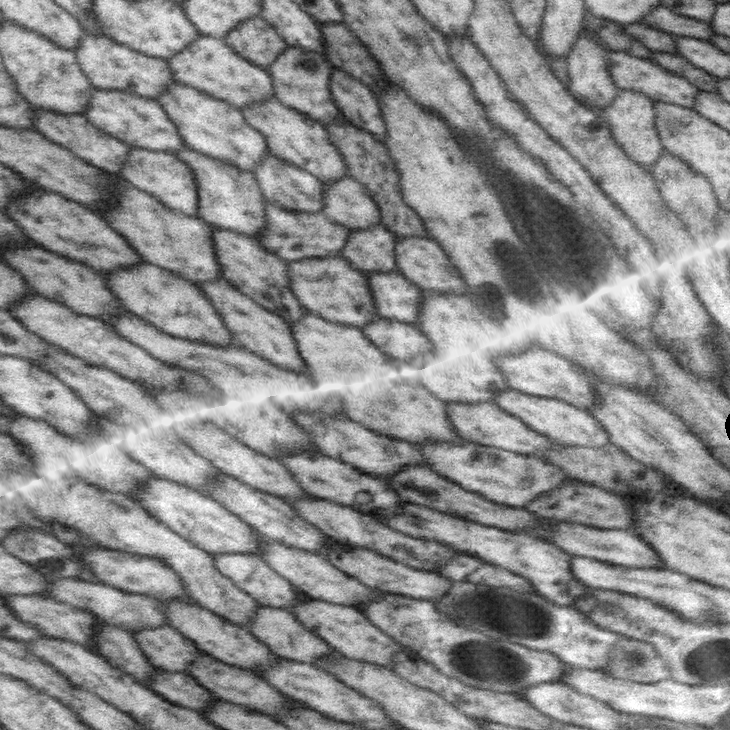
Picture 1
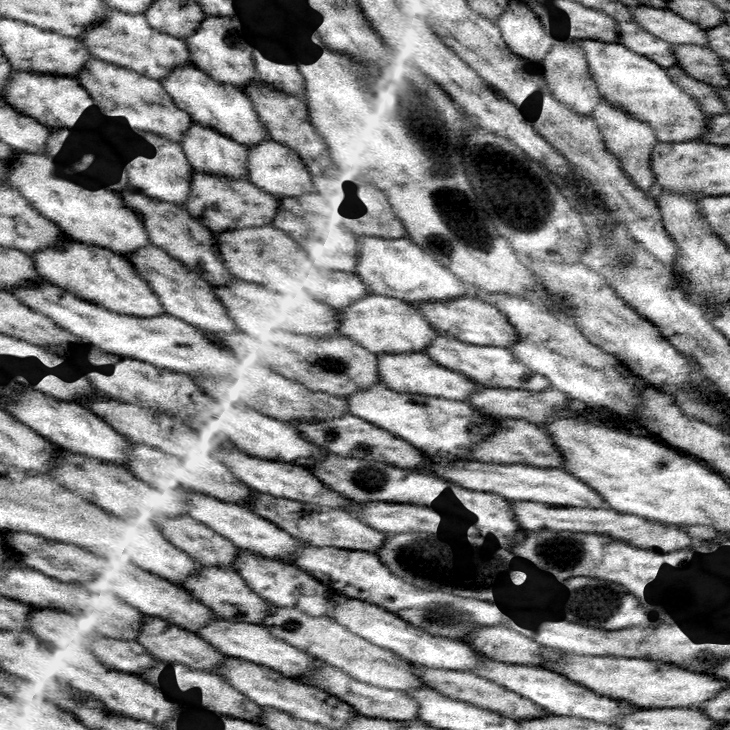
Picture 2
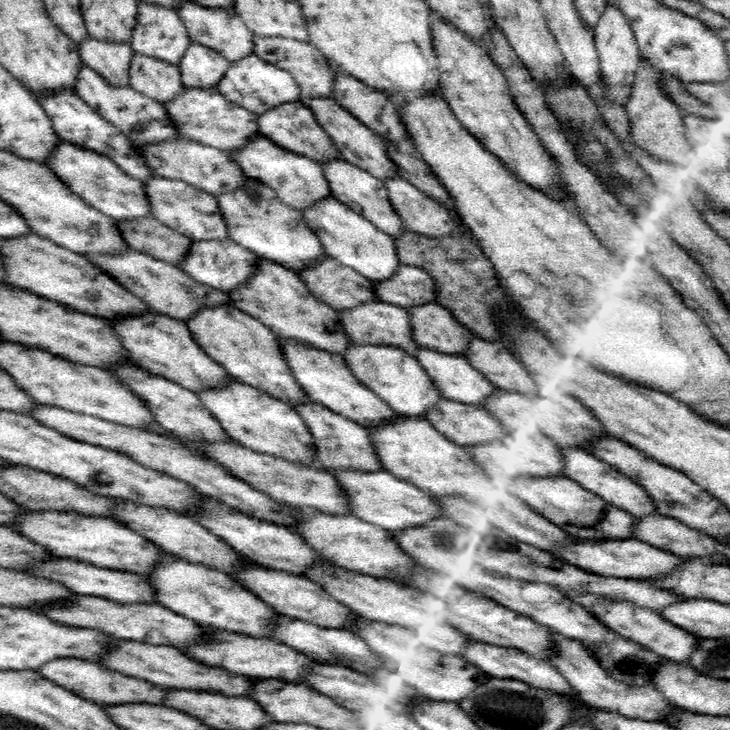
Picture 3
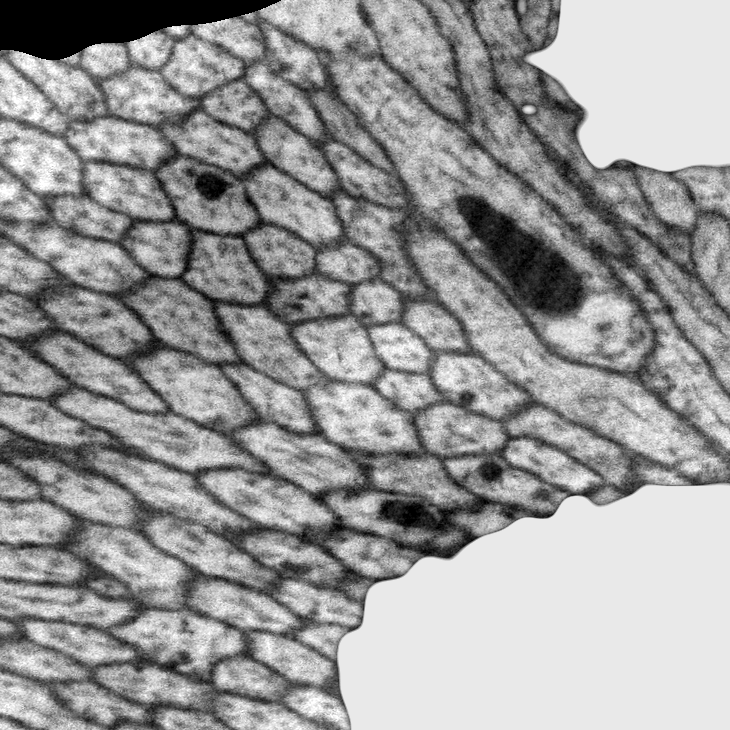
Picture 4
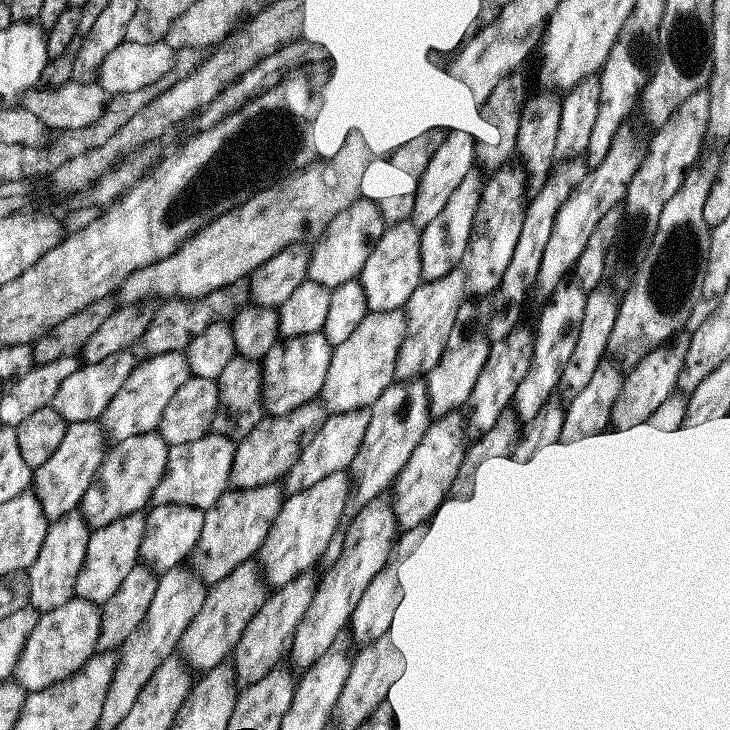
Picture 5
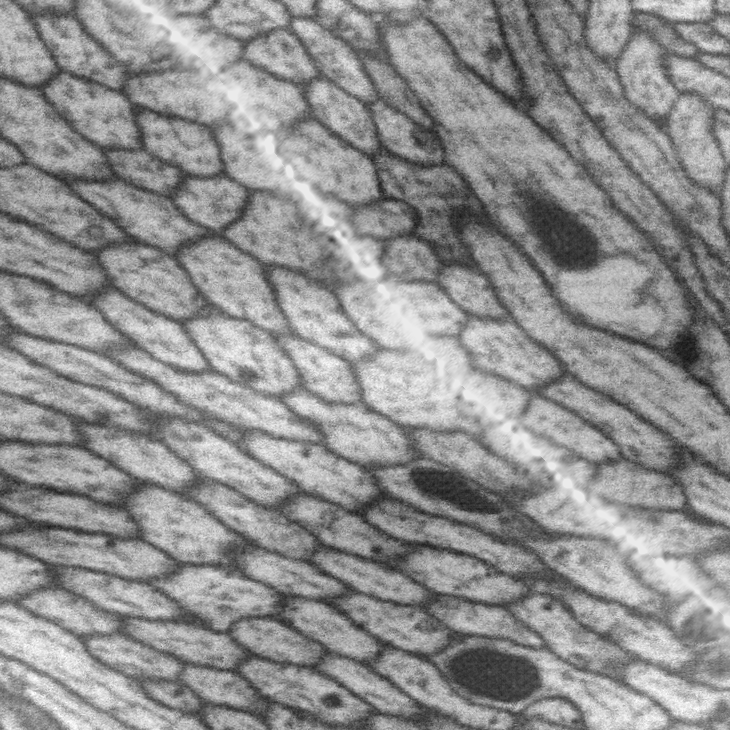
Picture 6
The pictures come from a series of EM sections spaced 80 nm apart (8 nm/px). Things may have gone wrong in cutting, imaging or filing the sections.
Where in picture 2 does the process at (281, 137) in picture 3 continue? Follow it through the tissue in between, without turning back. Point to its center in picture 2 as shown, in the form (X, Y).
(174, 12)

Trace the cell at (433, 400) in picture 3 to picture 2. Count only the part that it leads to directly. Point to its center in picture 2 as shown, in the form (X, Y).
(267, 256)

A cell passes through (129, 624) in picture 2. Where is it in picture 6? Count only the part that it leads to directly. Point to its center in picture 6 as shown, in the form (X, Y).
(227, 689)

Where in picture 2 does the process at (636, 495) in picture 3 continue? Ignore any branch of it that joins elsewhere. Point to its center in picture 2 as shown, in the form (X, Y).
(489, 367)

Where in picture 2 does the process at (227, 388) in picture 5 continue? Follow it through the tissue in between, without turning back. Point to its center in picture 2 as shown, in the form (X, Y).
(223, 204)

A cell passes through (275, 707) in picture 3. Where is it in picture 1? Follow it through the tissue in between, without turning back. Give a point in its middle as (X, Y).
(122, 526)

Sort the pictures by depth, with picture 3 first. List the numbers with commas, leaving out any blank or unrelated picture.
3, 6, 4, 5, 1, 2

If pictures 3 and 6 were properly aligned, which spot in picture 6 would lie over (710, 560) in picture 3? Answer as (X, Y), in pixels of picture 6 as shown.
(686, 517)

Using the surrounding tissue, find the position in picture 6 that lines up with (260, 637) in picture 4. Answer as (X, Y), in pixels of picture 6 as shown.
(274, 591)

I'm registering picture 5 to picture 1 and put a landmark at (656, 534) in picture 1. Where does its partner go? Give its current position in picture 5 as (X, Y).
(558, 95)

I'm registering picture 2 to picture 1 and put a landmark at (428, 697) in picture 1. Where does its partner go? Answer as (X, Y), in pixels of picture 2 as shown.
(393, 655)

